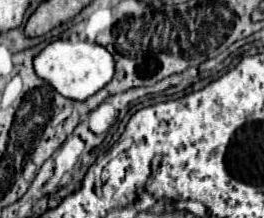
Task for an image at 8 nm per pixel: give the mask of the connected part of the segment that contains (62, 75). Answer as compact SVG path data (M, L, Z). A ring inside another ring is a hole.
M55 40L33 58L33 68L37 76L49 82L61 96L73 98L73 100L85 100L95 92L99 92L113 78L115 60L103 46L95 42Z

